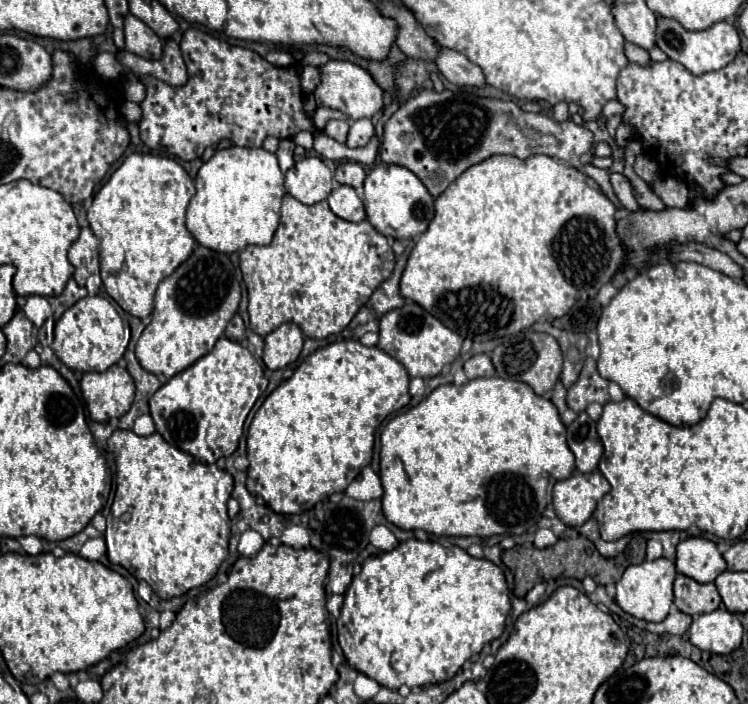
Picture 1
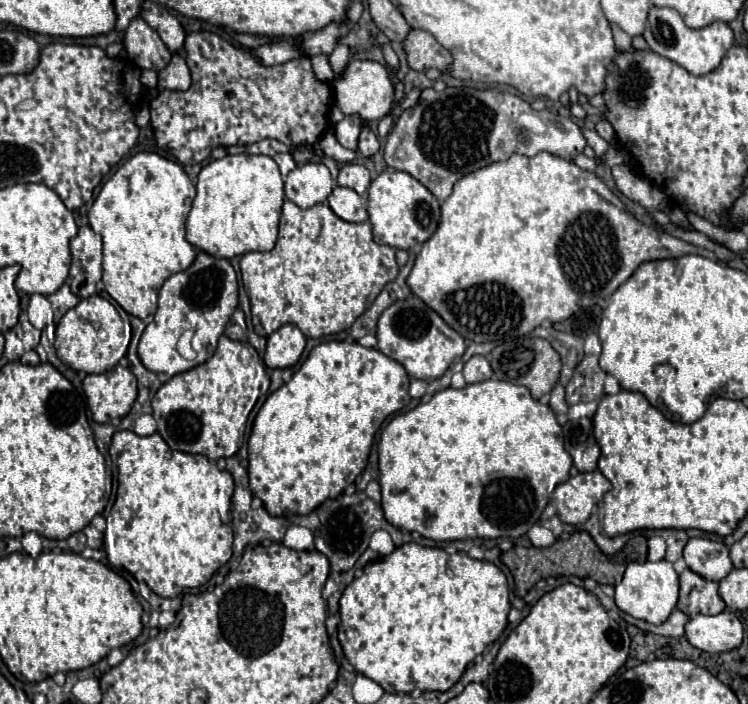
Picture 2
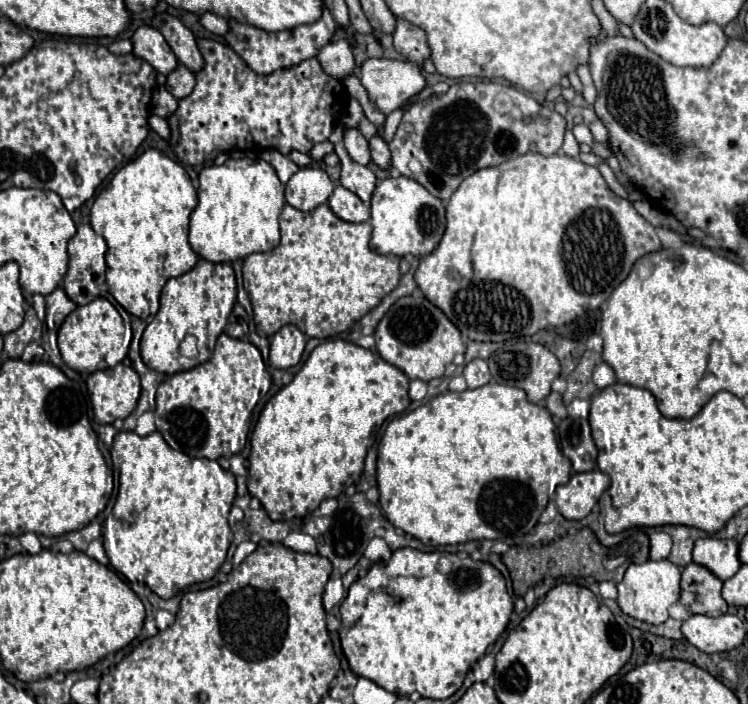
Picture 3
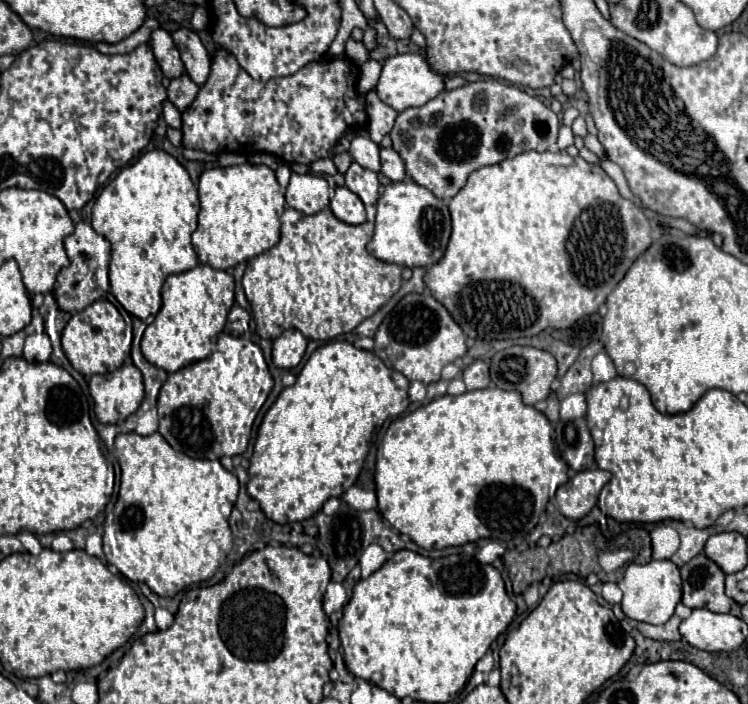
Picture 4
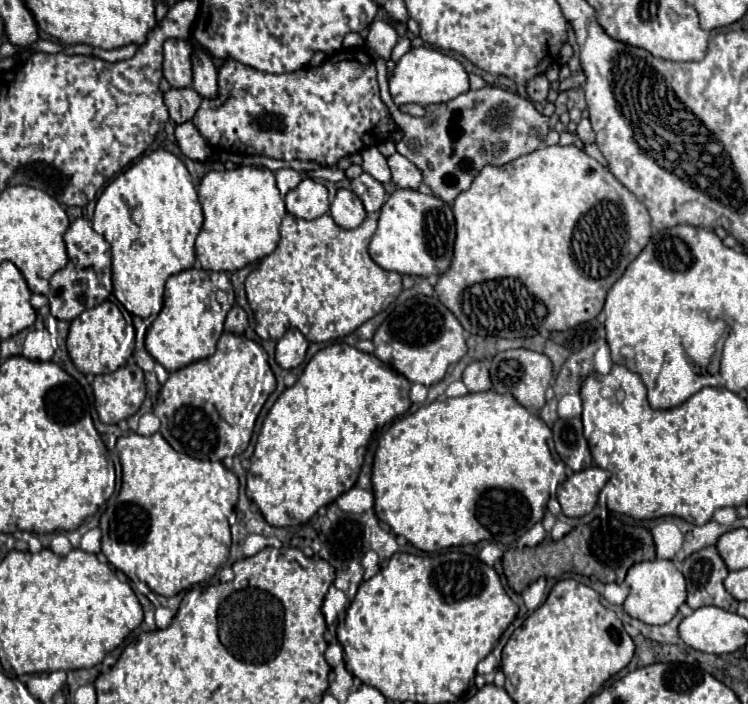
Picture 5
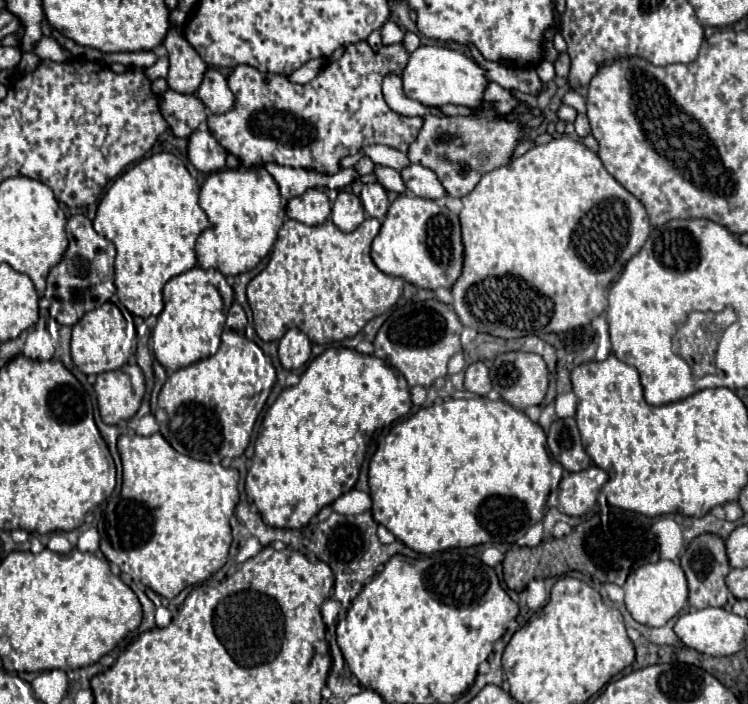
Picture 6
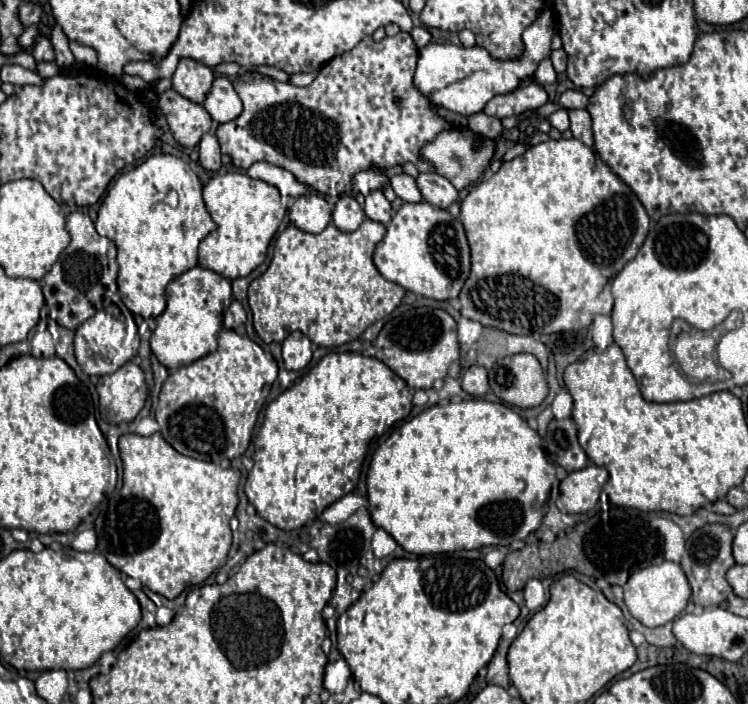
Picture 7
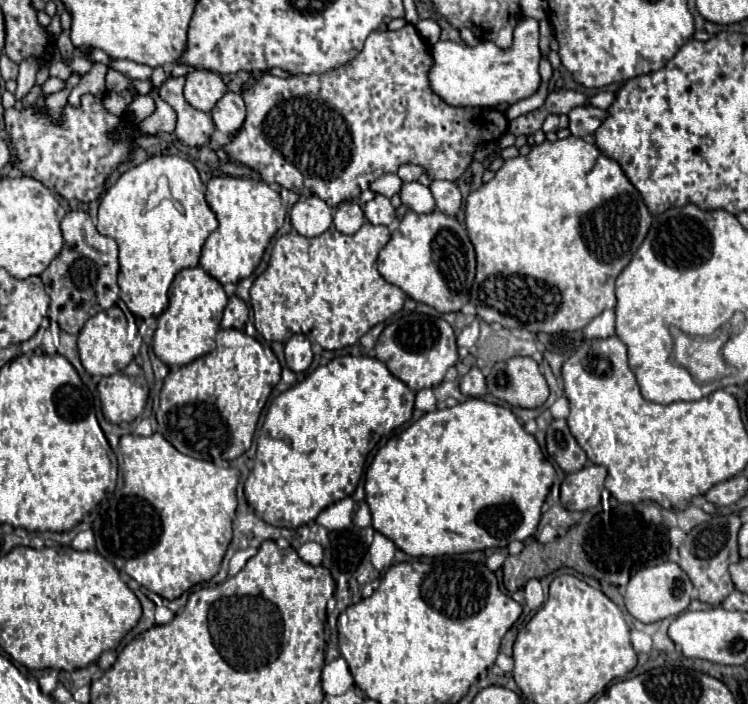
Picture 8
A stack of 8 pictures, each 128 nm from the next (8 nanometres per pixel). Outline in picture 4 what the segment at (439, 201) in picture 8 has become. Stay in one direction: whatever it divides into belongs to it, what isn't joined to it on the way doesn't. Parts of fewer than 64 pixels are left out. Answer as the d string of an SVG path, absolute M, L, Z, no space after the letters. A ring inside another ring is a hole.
M382 148L380 150L380 160L382 160L382 174L388 176L392 182L402 182L406 180L406 166L400 154L392 148Z

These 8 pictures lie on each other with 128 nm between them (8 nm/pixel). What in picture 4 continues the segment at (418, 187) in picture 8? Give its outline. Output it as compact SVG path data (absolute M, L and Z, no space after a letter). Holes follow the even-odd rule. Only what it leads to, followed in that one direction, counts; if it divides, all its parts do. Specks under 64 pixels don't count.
M356 136L350 144L350 154L360 166L372 172L380 172L380 146L374 144L370 138Z

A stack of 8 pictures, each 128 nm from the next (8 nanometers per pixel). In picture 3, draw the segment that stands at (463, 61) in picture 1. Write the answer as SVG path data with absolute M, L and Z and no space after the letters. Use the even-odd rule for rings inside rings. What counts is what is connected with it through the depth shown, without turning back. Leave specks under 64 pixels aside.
M396 18L396 28L392 32L394 48L408 60L422 64L424 58L430 56L430 48L426 44L426 32L404 18Z

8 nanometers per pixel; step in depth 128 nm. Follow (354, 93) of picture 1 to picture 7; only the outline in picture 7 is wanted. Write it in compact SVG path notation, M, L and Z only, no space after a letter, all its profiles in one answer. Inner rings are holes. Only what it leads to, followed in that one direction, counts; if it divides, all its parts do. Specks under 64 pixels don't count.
M542 12L524 32L524 52L518 58L510 60L496 60L486 48L472 46L454 46L454 44L438 44L430 42L428 46L420 48L418 56L418 68L414 76L416 88L428 96L436 106L442 106L450 112L472 116L476 112L482 112L488 100L492 100L498 94L510 94L520 88L520 84L528 78L534 78L534 72L542 58L550 54L550 40L554 34L554 16L552 12Z

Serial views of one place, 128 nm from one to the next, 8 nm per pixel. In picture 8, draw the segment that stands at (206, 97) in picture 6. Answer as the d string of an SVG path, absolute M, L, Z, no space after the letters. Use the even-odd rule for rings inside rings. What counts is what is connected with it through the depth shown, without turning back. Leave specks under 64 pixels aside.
M226 92L222 100L216 104L216 108L210 112L214 118L216 128L226 134L228 138L236 136L246 120L246 104L240 94Z

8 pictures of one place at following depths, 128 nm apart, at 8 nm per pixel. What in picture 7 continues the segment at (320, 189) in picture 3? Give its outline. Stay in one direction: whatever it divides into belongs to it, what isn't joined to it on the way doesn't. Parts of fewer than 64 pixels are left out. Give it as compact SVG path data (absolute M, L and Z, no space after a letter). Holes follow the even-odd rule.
M310 192L296 198L296 202L290 206L288 218L296 228L310 234L318 234L330 224L332 208L324 196Z

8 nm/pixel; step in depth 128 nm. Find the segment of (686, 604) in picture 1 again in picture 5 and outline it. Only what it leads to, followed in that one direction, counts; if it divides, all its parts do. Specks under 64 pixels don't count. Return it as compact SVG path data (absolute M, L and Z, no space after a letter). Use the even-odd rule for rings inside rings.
M706 546L694 554L690 554L682 562L682 574L688 584L688 600L686 604L696 610L702 606L718 606L728 610L732 604L732 596L724 588L724 578L728 576L728 568L718 554L716 546Z

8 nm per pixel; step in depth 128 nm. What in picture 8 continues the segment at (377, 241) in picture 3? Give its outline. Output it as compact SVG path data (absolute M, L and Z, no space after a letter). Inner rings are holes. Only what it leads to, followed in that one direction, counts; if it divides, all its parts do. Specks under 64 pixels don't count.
M410 210L400 220L398 230L392 232L390 242L380 250L378 270L386 282L398 286L412 300L428 304L442 314L460 312L460 308L470 302L470 288L476 274L476 254L474 254L474 246L468 238L466 228L456 218L444 216L440 210L434 210L430 214L416 214Z

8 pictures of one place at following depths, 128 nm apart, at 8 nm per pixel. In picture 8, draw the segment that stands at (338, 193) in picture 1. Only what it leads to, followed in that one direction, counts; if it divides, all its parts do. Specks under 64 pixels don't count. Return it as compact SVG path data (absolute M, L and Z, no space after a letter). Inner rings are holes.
M344 202L334 212L334 226L342 234L356 234L364 222L366 222L364 210L356 202Z

